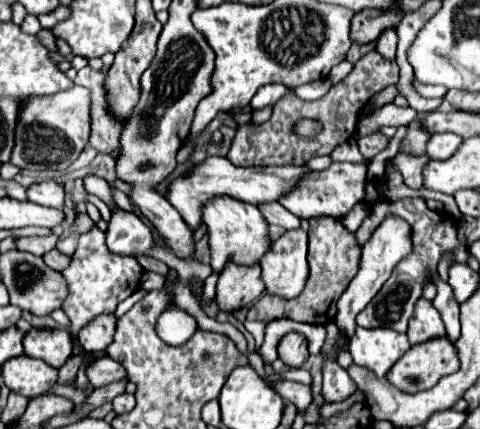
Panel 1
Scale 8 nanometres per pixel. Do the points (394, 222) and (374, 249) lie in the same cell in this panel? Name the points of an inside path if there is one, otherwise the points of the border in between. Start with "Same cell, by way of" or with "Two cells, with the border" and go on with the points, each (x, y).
Same cell, by way of (378, 234)

